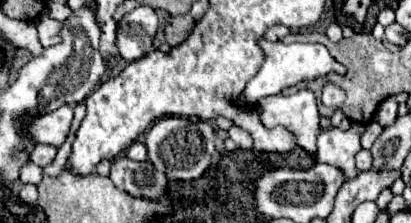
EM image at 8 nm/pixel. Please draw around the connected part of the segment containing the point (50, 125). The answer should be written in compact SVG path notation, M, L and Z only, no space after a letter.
M62 105L56 113L36 117L36 121L20 121L20 125L24 125L28 133L32 133L32 139L36 143L60 147L70 133L72 115L74 115L74 109L70 105Z

